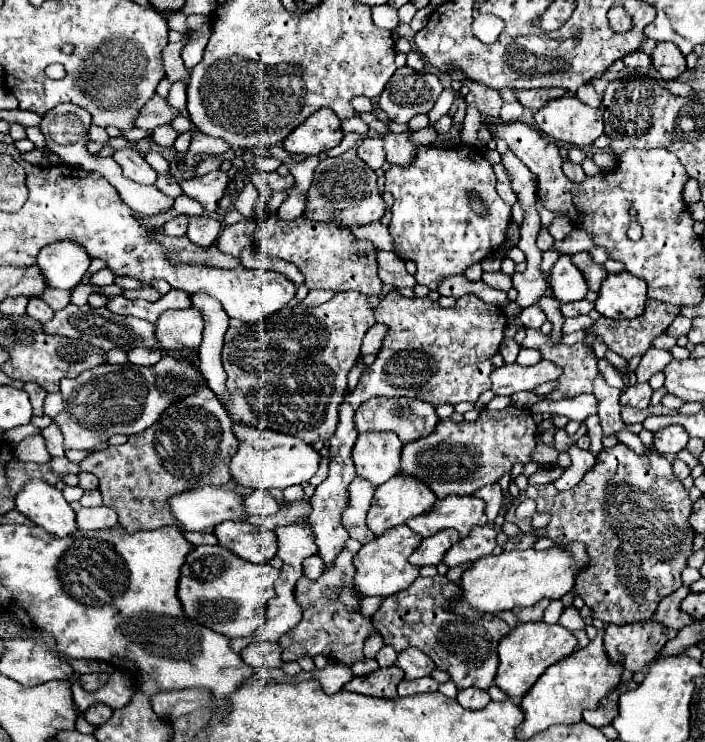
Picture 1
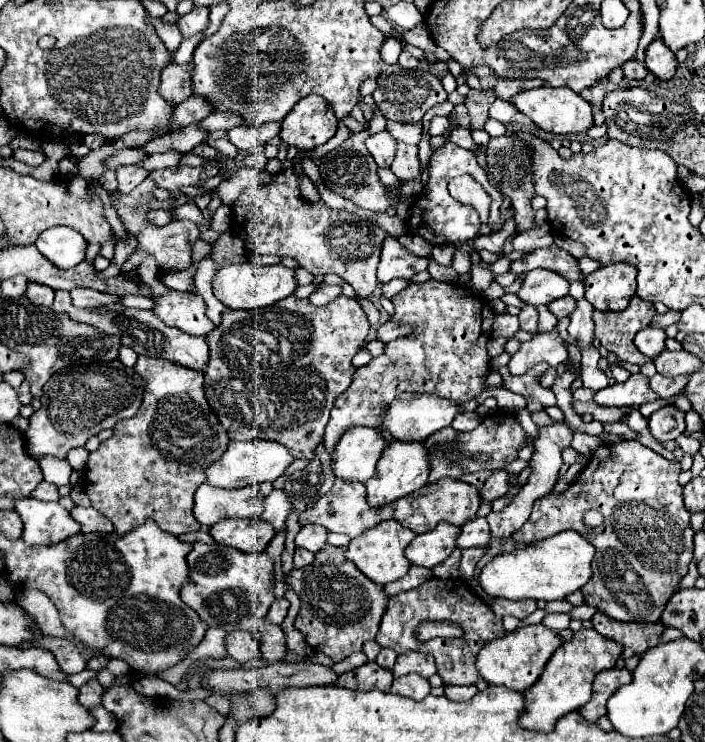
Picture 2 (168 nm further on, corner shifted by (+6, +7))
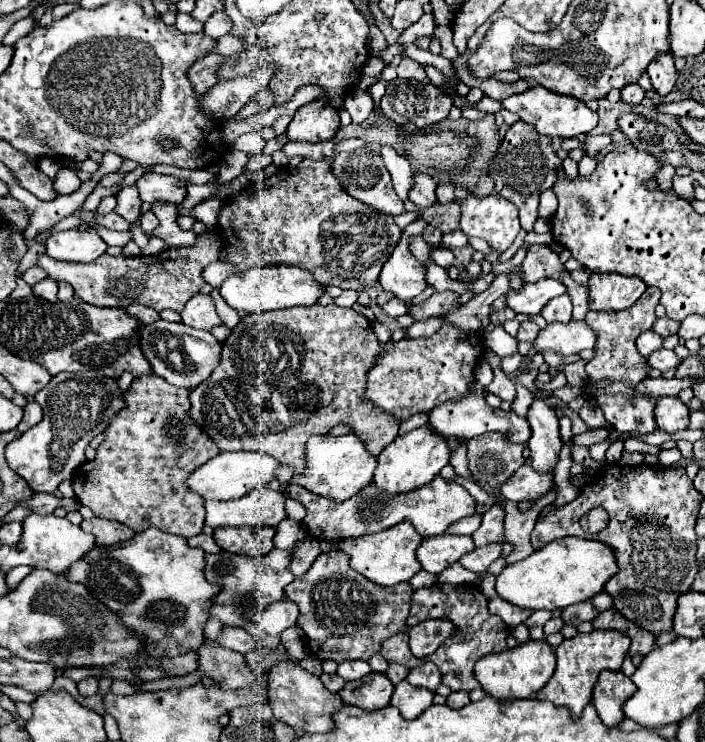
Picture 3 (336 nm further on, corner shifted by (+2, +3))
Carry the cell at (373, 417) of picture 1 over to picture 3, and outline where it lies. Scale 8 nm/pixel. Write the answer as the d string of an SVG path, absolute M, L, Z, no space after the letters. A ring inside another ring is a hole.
M477 383L477 393L469 393L469 397L465 397L465 401L447 401L445 405L439 405L437 409L429 411L429 421L427 425L441 437L451 437L451 435L457 435L457 437L465 437L465 439L471 439L471 437L477 437L477 435L483 435L487 431L499 431L499 433L509 433L509 441L513 443L519 443L519 445L525 445L529 441L529 421L525 417L519 417L515 415L513 411L501 411L501 409L491 409L485 399L483 399L483 387L481 383Z

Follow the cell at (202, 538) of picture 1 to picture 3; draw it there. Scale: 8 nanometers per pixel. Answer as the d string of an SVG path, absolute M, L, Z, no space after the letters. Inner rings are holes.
M207 533L189 537L187 541L189 541L189 547L199 547L199 549L203 549L205 553L221 553L221 549L219 549L219 545L215 543L215 539L213 539L211 535L207 535Z

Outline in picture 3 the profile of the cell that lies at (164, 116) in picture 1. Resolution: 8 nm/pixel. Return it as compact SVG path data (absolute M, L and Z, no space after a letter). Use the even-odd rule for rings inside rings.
M209 53L201 57L201 61L195 61L191 69L187 71L187 79L193 85L193 91L203 95L217 83L217 61L221 61L221 55Z

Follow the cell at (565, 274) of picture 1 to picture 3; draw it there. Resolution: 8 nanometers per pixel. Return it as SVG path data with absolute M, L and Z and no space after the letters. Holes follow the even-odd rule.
M541 279L537 283L525 283L521 291L509 291L507 293L507 305L515 313L535 315L535 313L541 313L541 309L553 297L559 297L563 293L567 293L567 287L561 281Z

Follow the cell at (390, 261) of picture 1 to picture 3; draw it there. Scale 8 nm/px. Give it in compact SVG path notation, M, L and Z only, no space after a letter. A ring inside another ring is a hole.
M418 219L403 229L395 251L391 253L391 257L387 259L379 275L381 287L385 291L395 293L403 301L411 301L413 297L423 293L427 287L427 281L425 281L427 269L423 263L415 259L415 255L409 249L409 239L415 235L422 235L427 226L427 223L423 221Z

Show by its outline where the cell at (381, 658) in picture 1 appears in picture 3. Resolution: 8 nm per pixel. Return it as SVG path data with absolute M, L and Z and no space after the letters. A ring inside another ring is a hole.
M389 663L387 671L385 671L385 675L389 677L389 681L391 681L393 685L401 683L401 681L407 677L407 673L409 673L409 669L403 667L403 665L397 665L397 663Z

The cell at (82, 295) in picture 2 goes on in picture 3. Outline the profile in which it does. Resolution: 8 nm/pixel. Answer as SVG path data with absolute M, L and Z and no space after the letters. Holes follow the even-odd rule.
M131 303L131 305L123 307L123 311L129 313L129 315L133 315L135 319L139 319L139 321L143 321L143 323L149 323L149 321L159 319L159 313L157 313L155 309L145 307L145 305L139 305L139 303Z

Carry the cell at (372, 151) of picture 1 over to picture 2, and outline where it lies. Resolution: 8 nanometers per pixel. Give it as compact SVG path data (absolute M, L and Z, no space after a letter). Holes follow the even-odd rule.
M381 131L381 133L375 133L367 139L367 149L379 167L389 169L393 163L395 151L397 151L397 141L387 131Z

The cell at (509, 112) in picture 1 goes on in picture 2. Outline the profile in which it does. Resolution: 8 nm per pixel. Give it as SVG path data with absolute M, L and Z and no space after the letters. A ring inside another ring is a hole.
M499 97L493 101L493 105L491 105L491 109L489 109L491 119L497 119L497 121L501 121L501 123L509 123L515 113L517 113L517 109L515 109L509 101L503 101L503 99L499 99Z

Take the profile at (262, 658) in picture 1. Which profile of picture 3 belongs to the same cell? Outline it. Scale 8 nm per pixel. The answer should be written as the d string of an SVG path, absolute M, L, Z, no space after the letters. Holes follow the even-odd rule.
M223 629L221 637L219 637L219 645L225 647L225 649L231 649L231 651L237 651L237 653L245 655L245 653L255 651L257 641L245 629Z

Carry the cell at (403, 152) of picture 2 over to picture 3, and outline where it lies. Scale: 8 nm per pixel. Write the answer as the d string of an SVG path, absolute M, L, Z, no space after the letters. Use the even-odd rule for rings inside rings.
M415 173L413 177L413 187L409 191L409 199L419 205L419 207L429 207L433 205L437 199L435 199L435 187L437 183L429 177L429 175L423 175L423 173Z

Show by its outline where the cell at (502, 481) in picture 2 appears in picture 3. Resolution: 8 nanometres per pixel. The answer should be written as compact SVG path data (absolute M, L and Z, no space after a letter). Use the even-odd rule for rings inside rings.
M531 465L519 467L501 487L501 495L511 501L523 501L523 499L539 499L543 493L547 493L553 485L553 479L549 473L539 475Z

